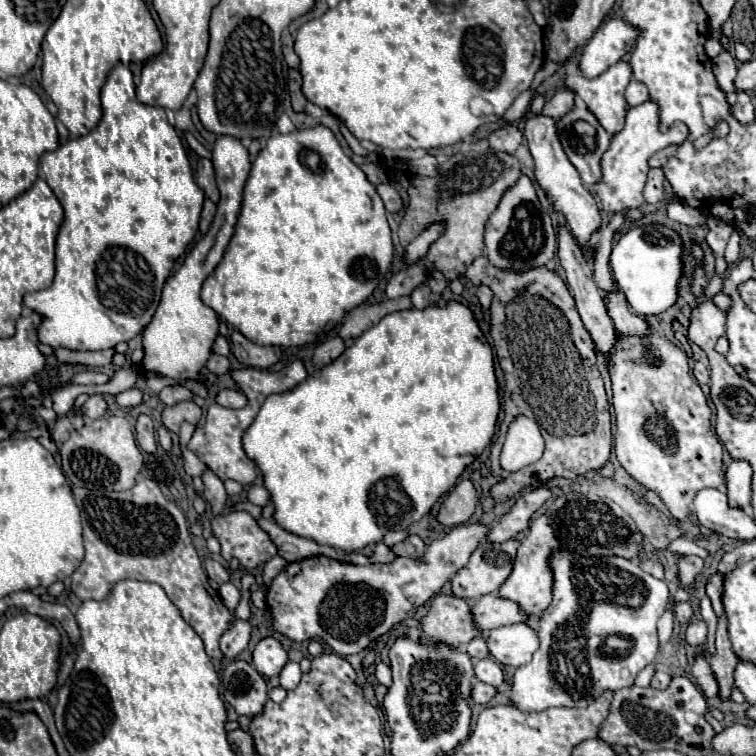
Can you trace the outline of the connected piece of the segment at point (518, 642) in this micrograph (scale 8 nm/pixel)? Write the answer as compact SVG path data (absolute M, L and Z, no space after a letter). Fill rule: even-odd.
M511 624L491 630L487 636L487 648L503 666L519 668L529 664L533 652L539 648L539 640L533 628L525 624Z

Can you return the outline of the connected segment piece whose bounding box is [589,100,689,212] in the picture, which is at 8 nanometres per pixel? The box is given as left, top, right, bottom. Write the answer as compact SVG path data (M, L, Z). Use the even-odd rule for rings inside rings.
M645 102L641 106L633 106L627 110L625 126L621 132L613 134L611 146L601 158L601 180L589 186L589 192L601 200L601 208L605 212L623 212L629 208L639 208L643 200L643 188L647 182L647 160L657 150L667 148L669 144L683 144L687 140L687 126L677 122L669 132L659 130L659 112L655 102Z

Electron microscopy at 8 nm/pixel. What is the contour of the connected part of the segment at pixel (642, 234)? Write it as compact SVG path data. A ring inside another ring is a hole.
M643 226L625 232L613 246L609 266L615 284L625 294L627 304L641 316L661 314L677 300L677 282L681 278L679 234L665 226Z

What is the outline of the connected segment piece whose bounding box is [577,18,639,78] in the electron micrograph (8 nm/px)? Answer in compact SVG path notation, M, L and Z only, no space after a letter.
M613 18L597 28L593 38L579 52L579 72L585 78L597 78L619 62L633 46L639 30L625 20Z

